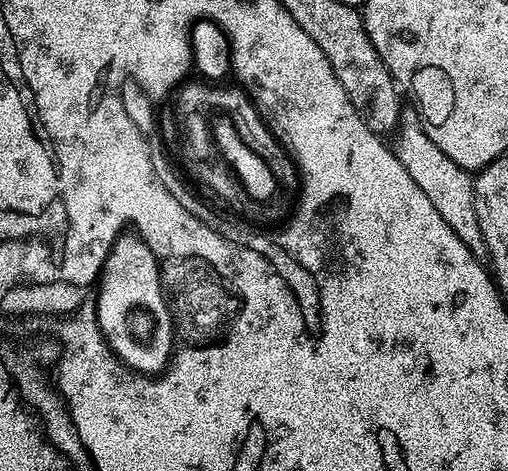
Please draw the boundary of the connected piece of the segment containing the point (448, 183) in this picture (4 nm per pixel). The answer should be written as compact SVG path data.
M407 107L400 112L399 124L393 133L394 137L393 148L397 159L401 167L409 171L413 183L417 183L421 191L425 191L429 203L437 207L441 219L445 219L445 223L453 227L453 235L457 235L457 239L461 239L461 243L465 243L465 247L469 247L469 251L473 251L475 257L486 258L487 248L485 239L481 235L481 223L477 223L475 183L472 174L468 170L457 167L457 163L453 163L453 159L449 159L449 155L445 155L445 151L441 151L441 147L437 147L437 143L433 143L429 135L425 135L423 123L419 120L419 114L414 108Z

